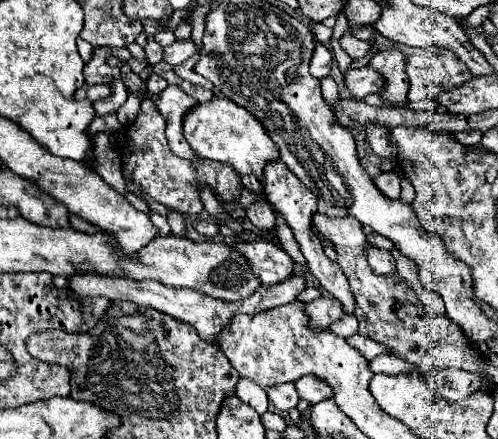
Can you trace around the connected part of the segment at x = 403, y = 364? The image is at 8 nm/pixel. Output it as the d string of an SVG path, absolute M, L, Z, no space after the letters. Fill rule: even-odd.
M384 353L376 359L372 359L370 363L372 371L374 373L386 373L386 375L398 375L398 373L416 373L418 369L414 365L410 365L408 361L402 361L398 359L396 355L390 355L390 353Z

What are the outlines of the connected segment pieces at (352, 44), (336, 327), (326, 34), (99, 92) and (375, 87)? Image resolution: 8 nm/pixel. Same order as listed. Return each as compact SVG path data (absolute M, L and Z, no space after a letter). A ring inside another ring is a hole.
M342 37L342 39L340 39L340 45L342 45L342 49L344 49L352 59L362 59L362 57L368 53L368 49L370 49L370 43L364 43L364 41L356 39L356 37Z
M344 315L340 321L332 323L330 331L336 333L336 335L340 335L340 337L350 337L350 335L358 333L358 321L356 321L354 315Z
M310 23L310 31L312 31L312 35L314 35L316 41L320 41L320 43L324 43L324 45L330 43L332 29L328 29L326 25L322 25L322 23Z
M98 83L98 85L90 85L90 99L92 101L100 101L106 99L112 93L112 89L106 83Z
M370 65L350 69L346 73L344 81L346 81L346 87L348 87L348 91L352 93L354 99L364 99L366 95L380 93L384 89L384 85L386 85L384 77Z

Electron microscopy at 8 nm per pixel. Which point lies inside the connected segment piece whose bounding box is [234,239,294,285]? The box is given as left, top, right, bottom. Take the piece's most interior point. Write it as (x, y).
(273, 265)

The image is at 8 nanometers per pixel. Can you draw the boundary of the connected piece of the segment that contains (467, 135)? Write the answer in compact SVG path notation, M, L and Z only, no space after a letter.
M460 131L460 133L454 133L454 137L464 145L476 145L482 139L482 131Z

